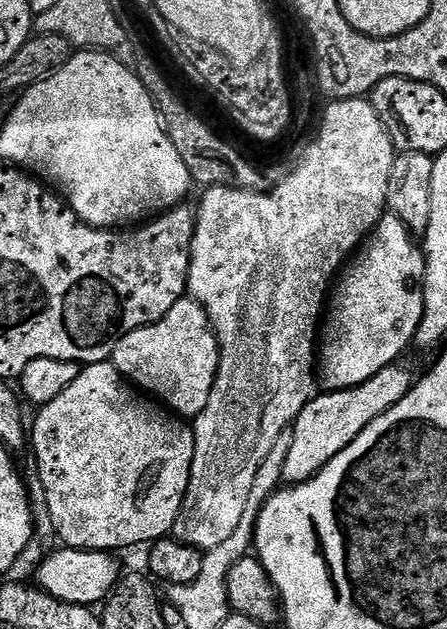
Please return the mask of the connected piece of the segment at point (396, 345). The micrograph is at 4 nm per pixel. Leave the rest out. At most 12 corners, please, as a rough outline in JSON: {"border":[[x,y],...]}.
{"border":[[385,213],[339,275],[318,382],[349,390],[415,343],[424,251]]}

